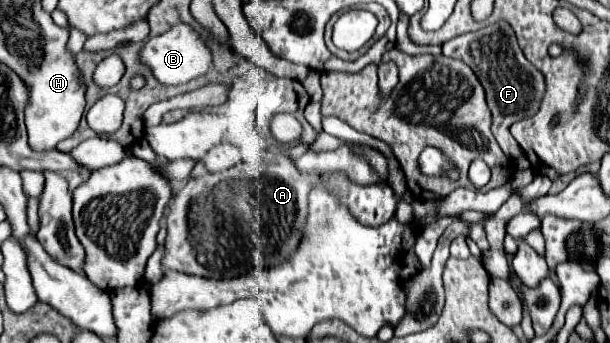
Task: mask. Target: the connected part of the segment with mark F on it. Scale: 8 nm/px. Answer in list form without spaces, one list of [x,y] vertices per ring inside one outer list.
[[[498,21],[494,25],[488,25],[486,29],[446,41],[446,45],[442,45],[442,53],[446,57],[460,59],[472,67],[472,71],[478,75],[480,83],[486,89],[488,107],[494,117],[492,133],[496,141],[510,159],[515,160],[523,156],[524,151],[510,133],[510,125],[538,113],[540,101],[546,93],[546,85],[544,85],[544,75],[524,57],[522,49],[518,47],[518,41],[510,23]]]

